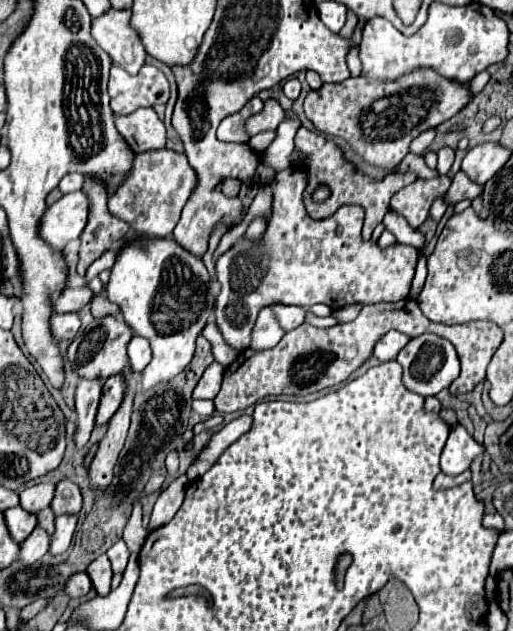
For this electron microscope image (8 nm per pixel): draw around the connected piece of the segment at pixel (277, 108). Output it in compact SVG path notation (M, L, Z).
M267 99L263 105L263 111L257 115L251 115L245 121L245 131L249 137L261 133L261 131L275 131L281 121L285 121L285 109L279 105L277 99Z

